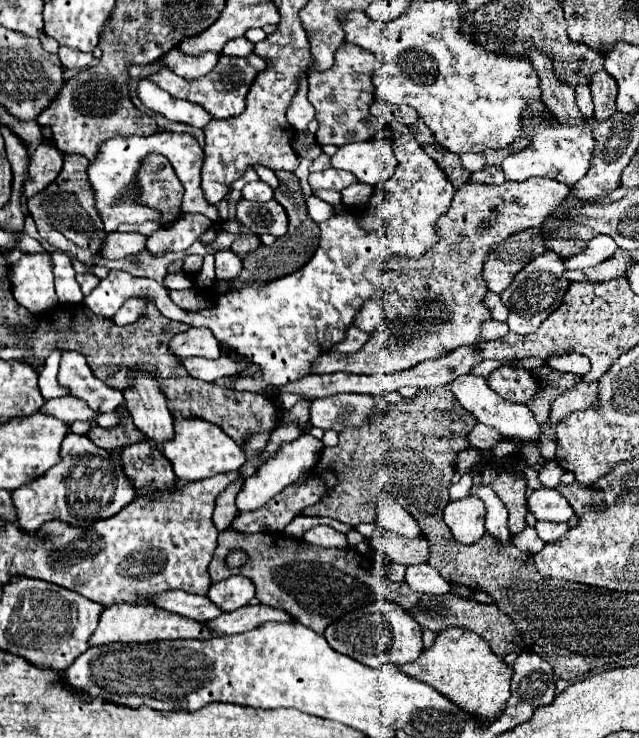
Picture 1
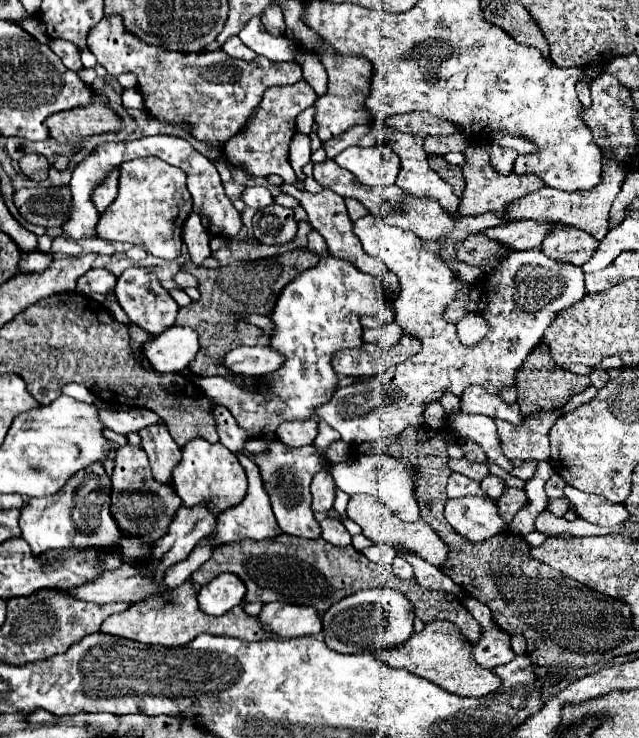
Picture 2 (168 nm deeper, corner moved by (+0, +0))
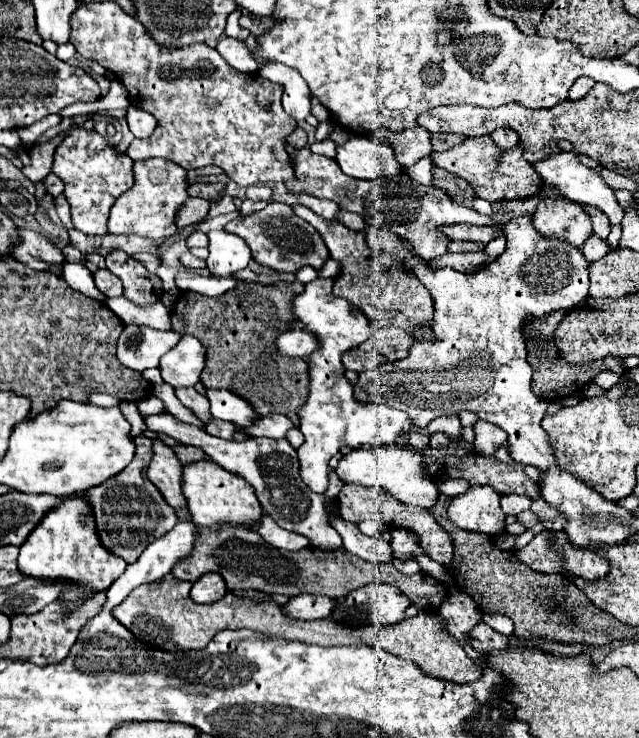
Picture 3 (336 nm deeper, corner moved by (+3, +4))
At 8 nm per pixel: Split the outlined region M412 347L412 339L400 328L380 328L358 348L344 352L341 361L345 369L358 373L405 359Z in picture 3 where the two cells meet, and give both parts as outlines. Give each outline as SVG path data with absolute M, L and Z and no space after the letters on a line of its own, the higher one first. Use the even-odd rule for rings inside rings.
M380 328L375 330L369 339L357 349L377 355L391 364L408 356L412 339L400 328Z
M357 348L349 349L344 352L341 361L345 369L351 369L358 373L369 371L378 367L378 364L388 363L386 359L367 351L360 351Z

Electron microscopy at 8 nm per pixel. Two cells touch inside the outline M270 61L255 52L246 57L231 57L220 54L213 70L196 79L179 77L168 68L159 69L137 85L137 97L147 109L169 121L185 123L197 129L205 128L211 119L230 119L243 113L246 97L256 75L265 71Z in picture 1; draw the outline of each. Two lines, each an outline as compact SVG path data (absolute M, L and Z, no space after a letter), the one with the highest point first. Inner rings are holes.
M255 52L246 57L231 57L220 54L213 70L207 75L196 79L179 77L168 68L159 69L150 75L148 79L167 91L174 99L193 102L202 107L202 110L211 114L213 119L230 119L243 113L246 107L246 97L250 87L256 79L256 75L265 71L270 66L270 61L265 60Z
M148 78L141 79L137 85L137 97L147 109L158 113L169 121L185 123L197 129L205 128L211 121L211 114L193 102L174 99Z

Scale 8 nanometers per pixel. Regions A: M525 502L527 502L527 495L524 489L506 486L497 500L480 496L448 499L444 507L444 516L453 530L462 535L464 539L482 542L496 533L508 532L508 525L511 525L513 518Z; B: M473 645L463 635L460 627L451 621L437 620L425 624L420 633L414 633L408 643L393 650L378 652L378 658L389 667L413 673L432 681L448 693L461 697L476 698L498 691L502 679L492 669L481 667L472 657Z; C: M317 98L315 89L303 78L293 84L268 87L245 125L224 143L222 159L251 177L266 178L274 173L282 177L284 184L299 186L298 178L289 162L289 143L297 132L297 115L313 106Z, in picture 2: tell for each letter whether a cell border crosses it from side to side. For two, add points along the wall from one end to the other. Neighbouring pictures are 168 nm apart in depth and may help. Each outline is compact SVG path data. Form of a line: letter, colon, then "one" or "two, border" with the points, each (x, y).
A: two, border (496, 500), (497, 514), (507, 526)
B: one
C: one

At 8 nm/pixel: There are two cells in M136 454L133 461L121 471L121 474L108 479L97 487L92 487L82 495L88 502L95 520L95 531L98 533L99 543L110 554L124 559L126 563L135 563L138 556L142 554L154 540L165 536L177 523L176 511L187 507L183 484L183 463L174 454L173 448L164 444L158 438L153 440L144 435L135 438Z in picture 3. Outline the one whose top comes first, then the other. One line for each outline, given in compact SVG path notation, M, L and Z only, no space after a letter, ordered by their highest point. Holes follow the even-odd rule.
M141 434L135 438L135 444L135 457L121 474L82 494L90 505L99 543L128 564L135 563L145 547L168 534L179 523L175 509L163 500L158 488L147 477L153 459L153 439Z
M158 438L153 440L153 459L147 477L158 488L163 500L175 511L187 507L183 484L183 463L174 454L173 448Z

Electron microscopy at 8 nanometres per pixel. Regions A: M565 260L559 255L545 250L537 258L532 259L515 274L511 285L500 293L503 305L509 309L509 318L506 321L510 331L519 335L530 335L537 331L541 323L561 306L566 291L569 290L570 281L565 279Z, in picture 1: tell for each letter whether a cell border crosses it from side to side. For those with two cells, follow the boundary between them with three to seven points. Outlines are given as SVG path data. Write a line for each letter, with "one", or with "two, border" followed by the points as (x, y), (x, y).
A: one

